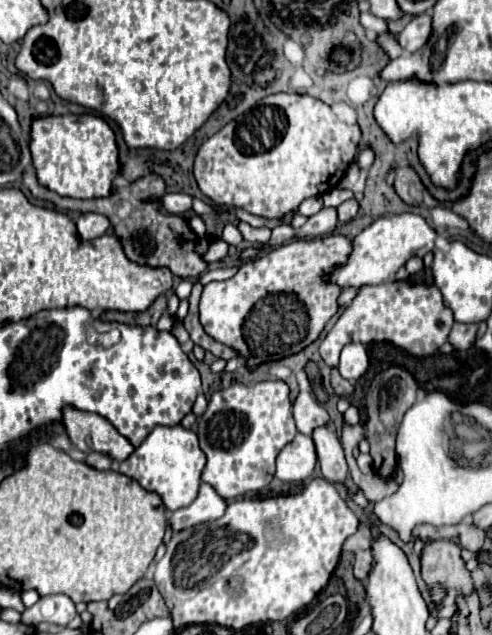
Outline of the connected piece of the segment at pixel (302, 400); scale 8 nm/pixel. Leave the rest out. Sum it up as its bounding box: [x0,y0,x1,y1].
[294,392,328,434]

